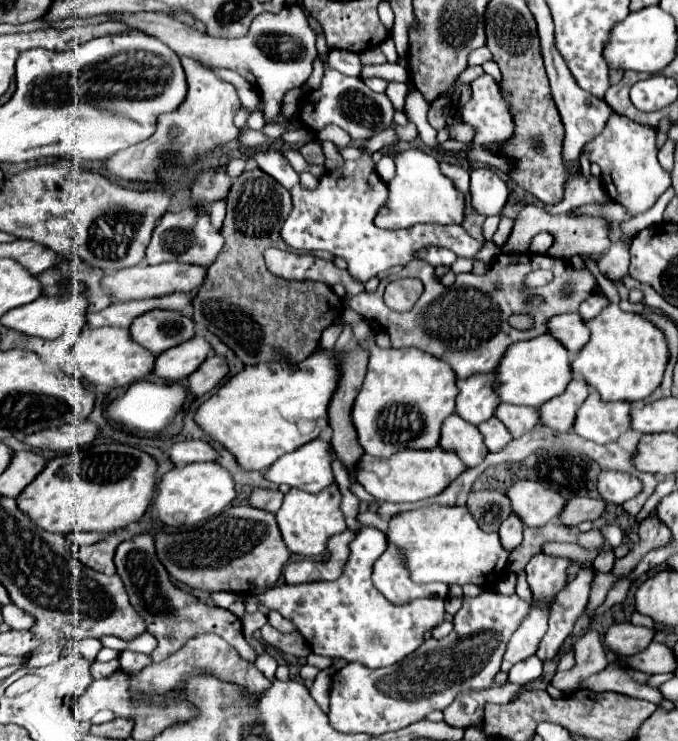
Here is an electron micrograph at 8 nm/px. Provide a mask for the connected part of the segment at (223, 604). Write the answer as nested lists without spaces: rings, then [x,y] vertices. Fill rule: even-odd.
[[[212,592],[210,594],[210,600],[212,600],[212,604],[214,606],[218,606],[218,608],[228,608],[236,598],[246,598],[246,596],[242,596],[242,594],[234,594],[234,592]]]

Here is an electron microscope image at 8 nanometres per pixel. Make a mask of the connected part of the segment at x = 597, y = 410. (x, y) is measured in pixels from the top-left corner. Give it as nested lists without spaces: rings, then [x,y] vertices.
[[[596,390],[590,392],[582,408],[578,410],[574,432],[596,444],[614,442],[620,434],[630,430],[632,404],[626,400],[604,402]]]

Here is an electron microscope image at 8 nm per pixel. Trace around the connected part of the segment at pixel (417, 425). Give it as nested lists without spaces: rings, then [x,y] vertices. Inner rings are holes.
[[[350,308],[344,310],[342,324],[350,324],[354,338],[368,350],[368,372],[352,408],[358,442],[364,452],[376,458],[390,458],[406,448],[436,448],[440,426],[444,418],[454,414],[454,400],[458,396],[456,376],[450,364],[420,348],[378,348],[371,325]]]

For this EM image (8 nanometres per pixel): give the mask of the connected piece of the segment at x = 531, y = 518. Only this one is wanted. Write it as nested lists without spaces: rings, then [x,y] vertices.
[[[532,480],[516,482],[506,494],[512,502],[512,510],[526,526],[544,526],[558,518],[566,506],[566,498]]]

